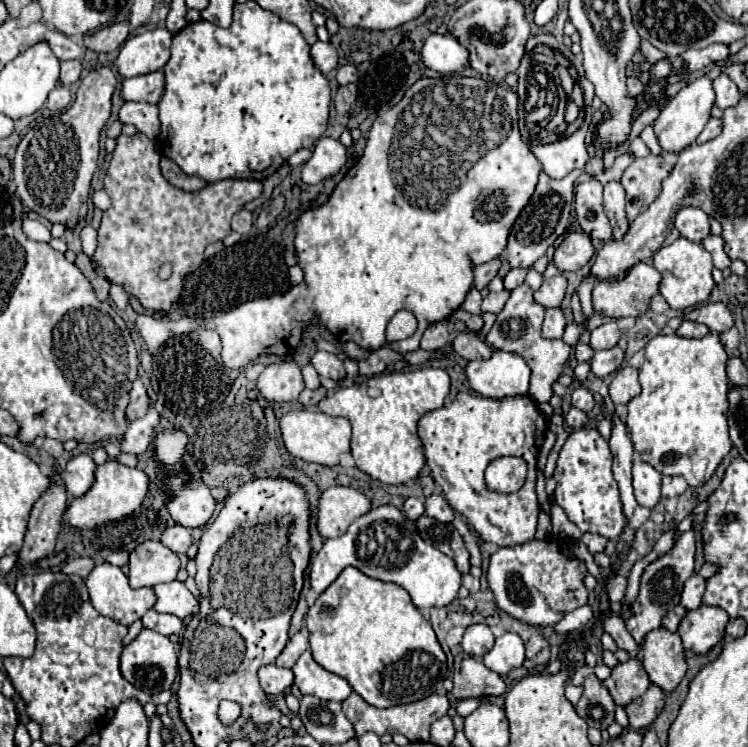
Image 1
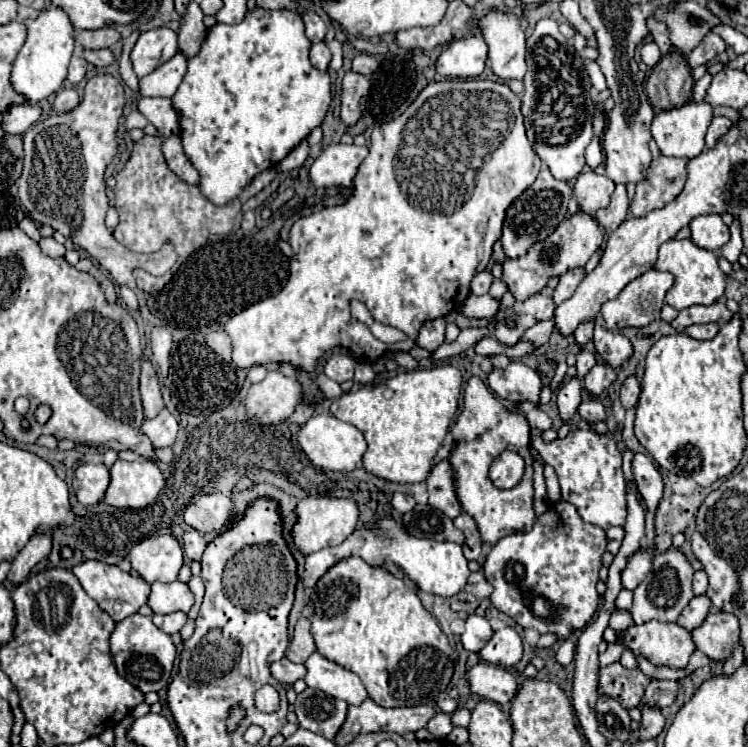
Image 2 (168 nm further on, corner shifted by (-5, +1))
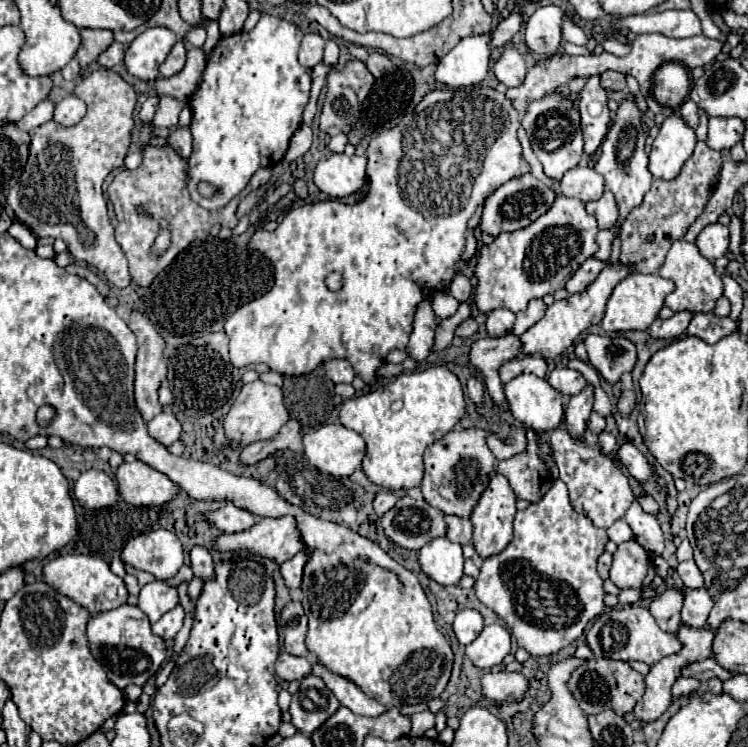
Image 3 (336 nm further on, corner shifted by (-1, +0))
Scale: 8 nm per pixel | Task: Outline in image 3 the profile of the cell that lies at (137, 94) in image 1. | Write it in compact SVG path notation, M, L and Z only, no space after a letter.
M177 40L177 44L175 44L173 50L171 50L171 54L167 56L167 60L165 60L165 62L161 64L161 68L159 68L161 76L163 76L163 78L169 78L169 76L177 74L177 72L183 68L183 64L185 64L185 56L187 56L185 42L183 42L183 40Z

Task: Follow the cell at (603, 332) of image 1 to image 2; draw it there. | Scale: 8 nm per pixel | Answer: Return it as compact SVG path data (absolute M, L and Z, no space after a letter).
M601 323L595 325L593 343L595 343L597 355L605 363L611 363L611 367L621 367L621 363L627 361L631 357L631 351L633 351L631 341L625 335L609 331Z

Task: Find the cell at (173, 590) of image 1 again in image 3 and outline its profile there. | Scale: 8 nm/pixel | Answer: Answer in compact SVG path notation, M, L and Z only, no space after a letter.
M155 580L151 584L145 584L139 592L139 608L147 614L149 622L155 624L165 612L175 608L179 604L177 590L167 586L161 580Z

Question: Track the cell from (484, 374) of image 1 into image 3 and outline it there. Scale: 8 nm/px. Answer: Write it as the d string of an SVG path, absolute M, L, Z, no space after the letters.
M521 374L505 384L505 398L515 420L535 432L551 432L561 426L563 396L547 380Z

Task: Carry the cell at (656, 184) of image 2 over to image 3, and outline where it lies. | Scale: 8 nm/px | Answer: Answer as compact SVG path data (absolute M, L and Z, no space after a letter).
M697 142L693 156L683 164L675 180L653 180L645 200L621 226L621 262L641 274L651 274L661 268L665 256L675 240L681 240L697 216L705 210L711 192L715 190L721 174L721 154L705 142Z

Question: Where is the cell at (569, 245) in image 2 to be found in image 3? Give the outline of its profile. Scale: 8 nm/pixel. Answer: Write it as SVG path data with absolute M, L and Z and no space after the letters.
M557 196L551 208L535 222L515 232L501 232L495 236L493 244L479 250L475 266L477 286L473 292L475 306L485 314L497 308L521 312L527 308L529 300L565 288L565 282L573 272L577 272L577 268L599 250L595 242L597 230L597 220L587 214L581 200Z

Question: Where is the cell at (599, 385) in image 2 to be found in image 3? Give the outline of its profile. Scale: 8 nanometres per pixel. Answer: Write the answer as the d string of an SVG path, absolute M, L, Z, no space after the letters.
M587 386L577 396L571 396L565 408L565 426L571 438L581 442L587 430L587 418L593 412L593 388Z

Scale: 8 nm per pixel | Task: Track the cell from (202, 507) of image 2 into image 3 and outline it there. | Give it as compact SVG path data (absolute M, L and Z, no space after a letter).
M225 504L223 508L215 512L207 512L205 516L209 522L215 524L215 528L219 528L221 532L229 532L229 534L249 530L255 524L255 518L251 516L251 512L243 512L241 508L235 508L233 504Z

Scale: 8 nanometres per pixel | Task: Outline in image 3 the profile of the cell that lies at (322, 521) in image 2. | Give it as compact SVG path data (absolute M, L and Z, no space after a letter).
M293 516L257 520L255 528L239 534L219 534L211 548L221 552L249 552L271 558L277 564L295 556L295 552L305 550L303 542L299 540L299 530L295 528Z

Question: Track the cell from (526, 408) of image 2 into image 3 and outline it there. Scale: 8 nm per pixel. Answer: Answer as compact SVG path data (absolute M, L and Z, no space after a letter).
M507 334L501 338L481 338L475 340L469 352L469 362L483 374L485 388L493 402L501 404L501 410L509 410L503 394L503 382L499 380L499 368L517 358L519 354L519 338L515 334Z

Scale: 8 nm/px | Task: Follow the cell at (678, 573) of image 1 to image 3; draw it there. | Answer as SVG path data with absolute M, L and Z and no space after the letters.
M667 588L665 592L657 594L651 604L649 604L649 612L651 616L657 620L659 628L665 632L675 634L679 624L681 624L681 606L683 606L683 594L679 588Z

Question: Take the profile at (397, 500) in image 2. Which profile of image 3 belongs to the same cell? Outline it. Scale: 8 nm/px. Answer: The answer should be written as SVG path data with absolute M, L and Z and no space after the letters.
M379 492L379 494L375 496L375 500L373 500L373 510L375 510L375 514L377 514L377 516L383 516L383 512L391 510L397 500L399 500L399 498L397 498L397 494L393 494L393 492Z

